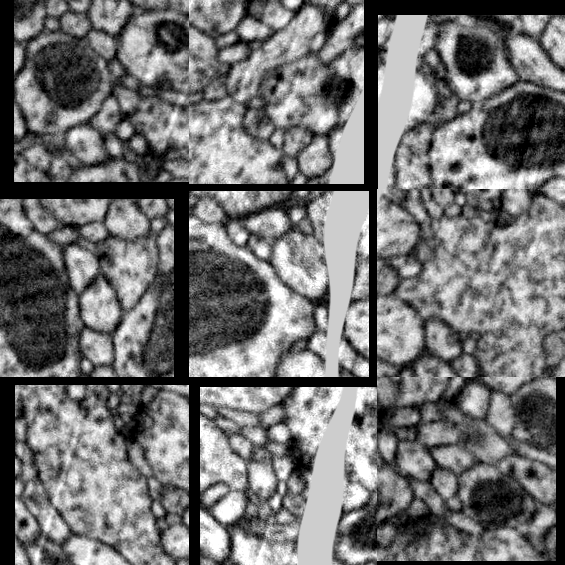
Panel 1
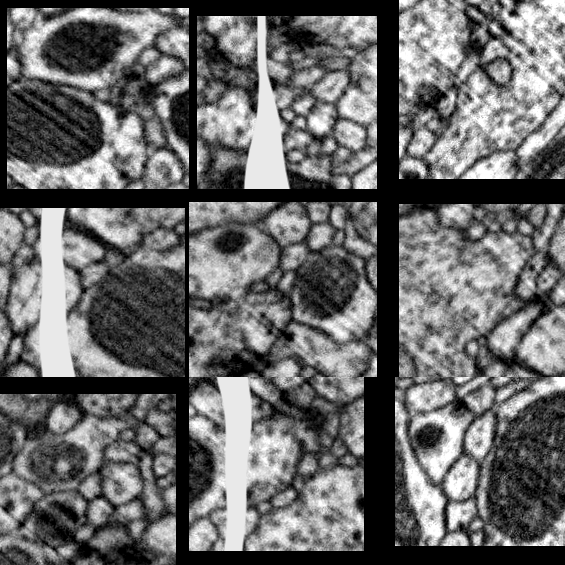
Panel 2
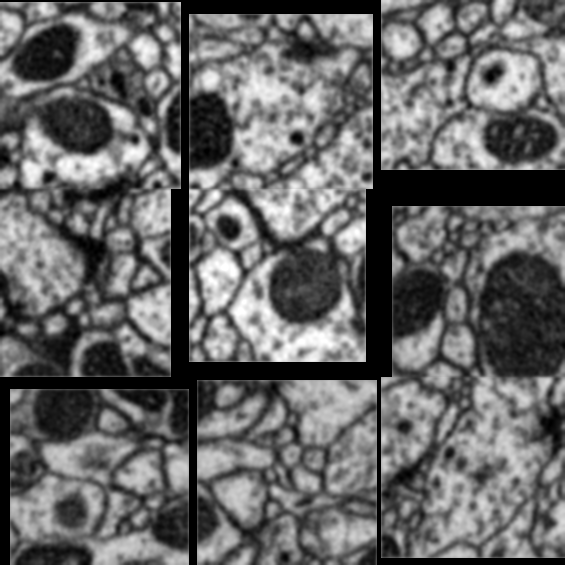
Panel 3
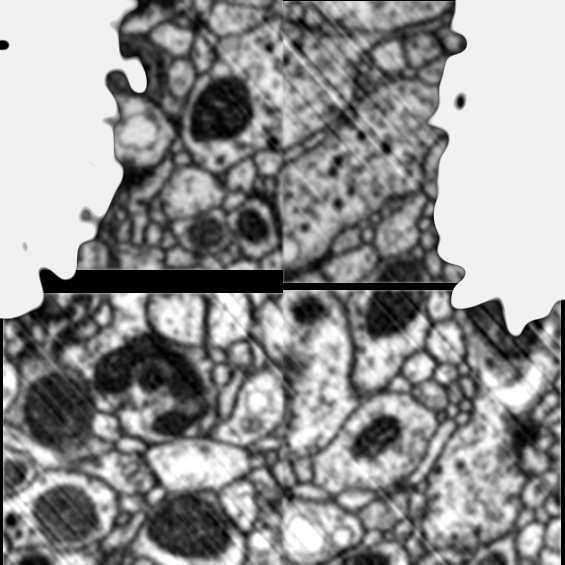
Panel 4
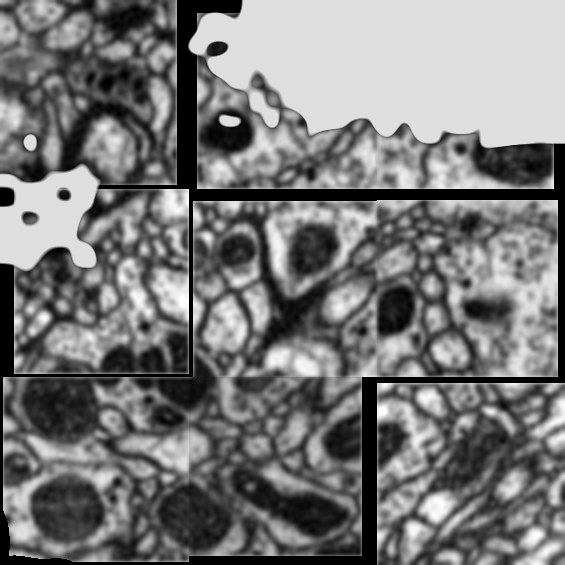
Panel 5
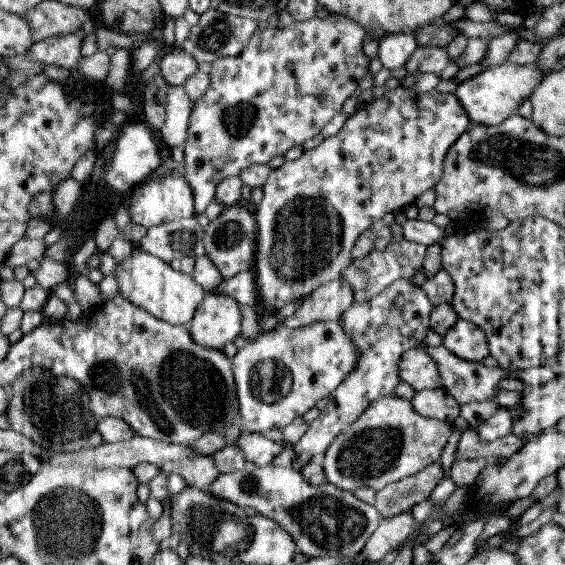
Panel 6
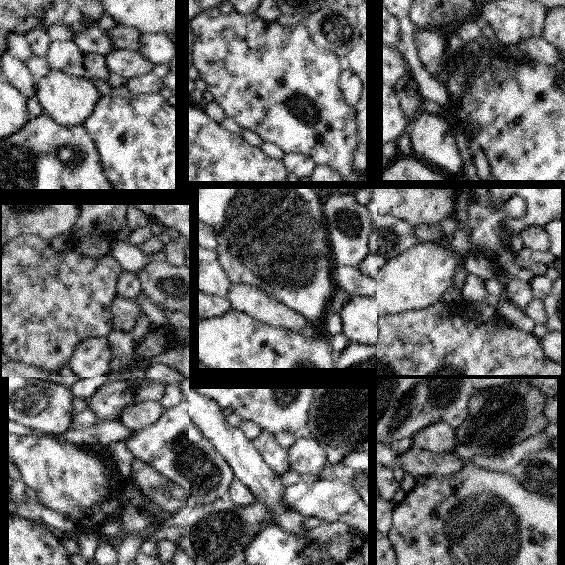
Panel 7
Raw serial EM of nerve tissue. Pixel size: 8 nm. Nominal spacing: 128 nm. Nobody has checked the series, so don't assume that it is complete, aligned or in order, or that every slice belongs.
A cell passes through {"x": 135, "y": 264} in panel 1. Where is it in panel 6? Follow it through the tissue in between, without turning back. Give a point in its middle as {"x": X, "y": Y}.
{"x": 384, "y": 329}

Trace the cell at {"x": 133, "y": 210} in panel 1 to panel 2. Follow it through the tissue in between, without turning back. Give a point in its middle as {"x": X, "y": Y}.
{"x": 422, "y": 398}

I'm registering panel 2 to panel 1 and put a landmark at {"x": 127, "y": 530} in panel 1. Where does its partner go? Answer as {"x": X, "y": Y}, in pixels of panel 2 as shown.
{"x": 475, "y": 136}

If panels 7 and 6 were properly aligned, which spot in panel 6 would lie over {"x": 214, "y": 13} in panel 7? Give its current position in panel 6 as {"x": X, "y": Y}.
{"x": 339, "y": 21}

